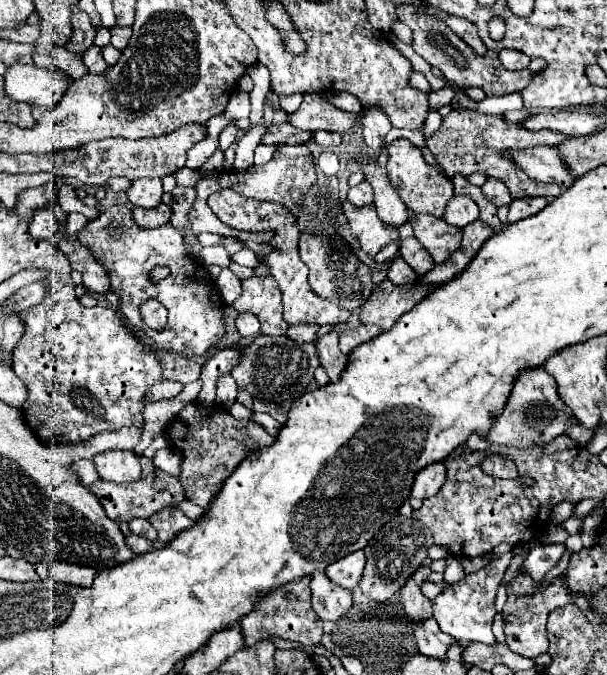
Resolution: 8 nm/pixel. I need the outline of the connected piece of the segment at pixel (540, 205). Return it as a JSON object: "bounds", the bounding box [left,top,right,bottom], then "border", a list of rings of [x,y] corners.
{"bounds":[509,198,547,222],"border":[[[521,198],[509,206],[509,222],[517,222],[541,212],[547,206],[547,198]]]}

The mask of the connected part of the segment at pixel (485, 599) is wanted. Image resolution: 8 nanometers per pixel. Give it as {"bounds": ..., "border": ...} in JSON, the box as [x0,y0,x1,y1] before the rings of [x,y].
{"bounds":[433,552,511,644],"border":[[[511,552],[499,556],[499,560],[491,562],[489,566],[485,566],[483,570],[475,572],[475,574],[465,574],[463,580],[449,584],[443,588],[443,592],[433,598],[433,618],[437,620],[439,628],[453,636],[459,644],[465,642],[483,642],[483,644],[494,644],[496,638],[491,632],[491,622],[495,616],[495,596],[497,596],[497,588],[503,580],[505,570],[509,568],[511,562]]]}

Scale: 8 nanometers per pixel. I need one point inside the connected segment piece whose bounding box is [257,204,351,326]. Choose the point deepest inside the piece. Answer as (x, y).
(302, 306)

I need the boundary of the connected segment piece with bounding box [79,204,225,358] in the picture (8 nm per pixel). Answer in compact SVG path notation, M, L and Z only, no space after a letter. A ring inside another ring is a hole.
M111 206L101 212L95 220L91 220L79 234L79 242L85 244L95 260L113 276L111 288L119 296L119 312L133 328L141 330L143 336L151 338L157 348L177 352L181 356L193 358L207 354L225 334L223 322L223 298L217 292L215 280L209 276L205 264L197 262L185 248L183 234L175 230L171 224L155 230L141 230L131 224L129 206ZM153 266L169 266L171 274L159 284L151 284L149 270ZM155 298L159 300L167 312L169 320L163 330L151 330L141 322L139 306Z

